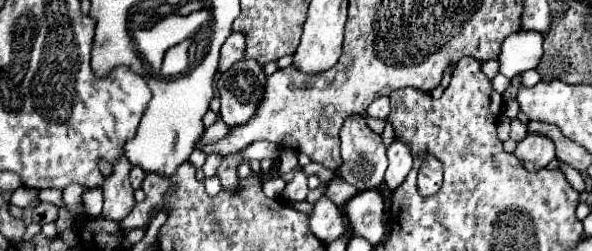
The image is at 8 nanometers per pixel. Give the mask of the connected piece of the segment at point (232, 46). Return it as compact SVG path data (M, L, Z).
M234 31L234 33L224 41L224 45L222 45L222 49L220 49L220 67L218 67L218 69L220 69L220 71L226 71L234 61L244 59L244 55L246 55L244 45L246 45L244 35Z

